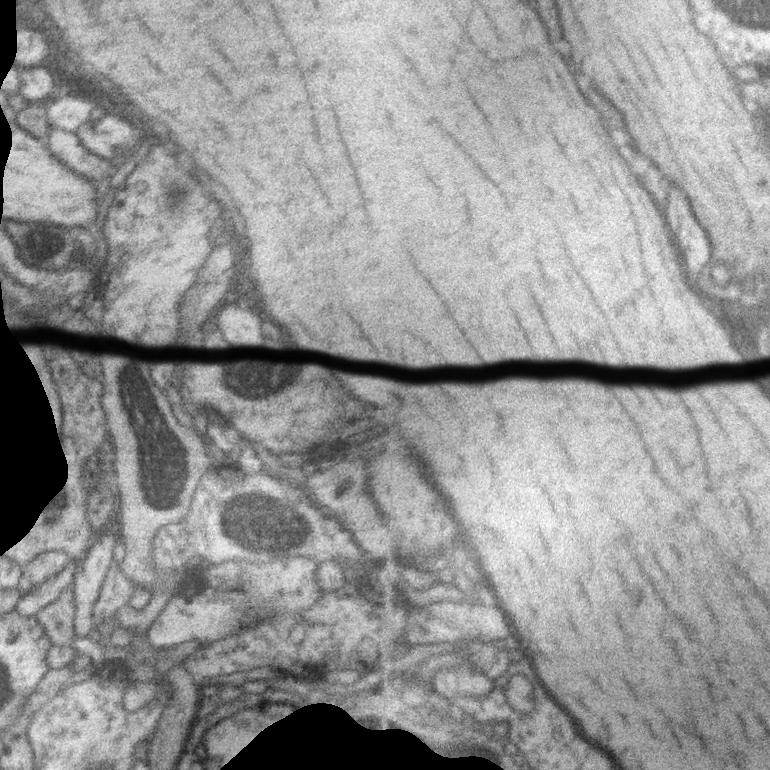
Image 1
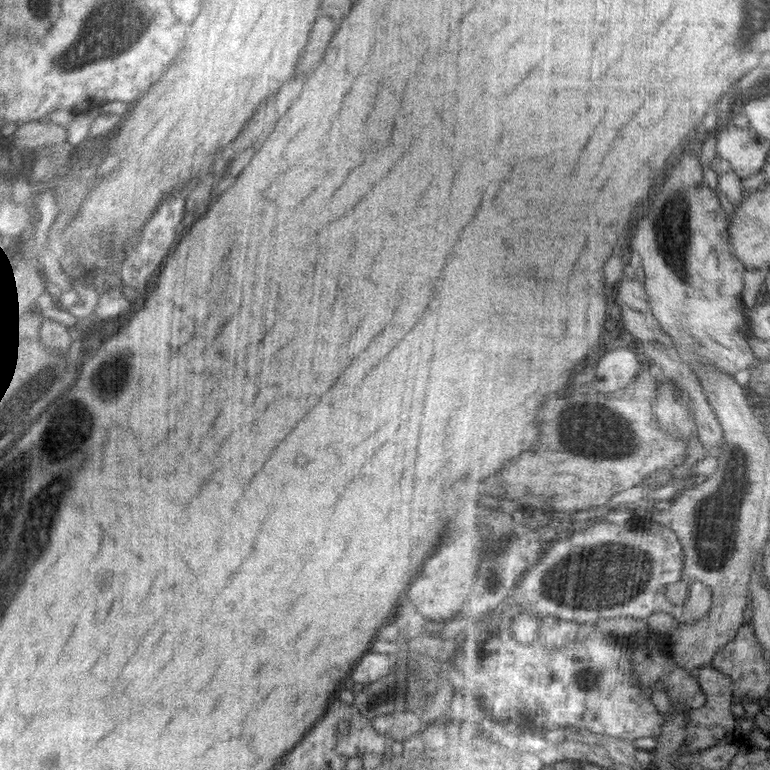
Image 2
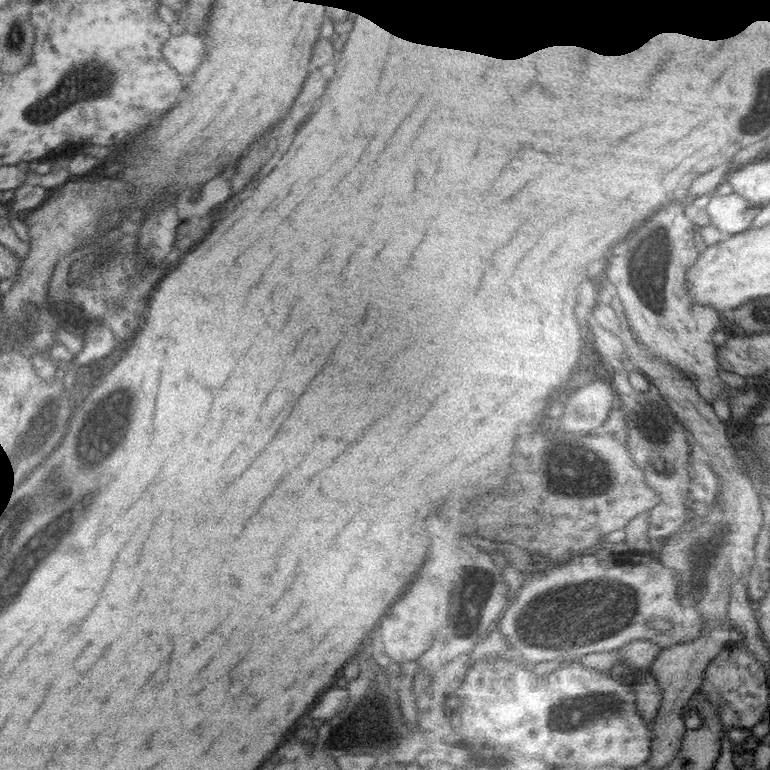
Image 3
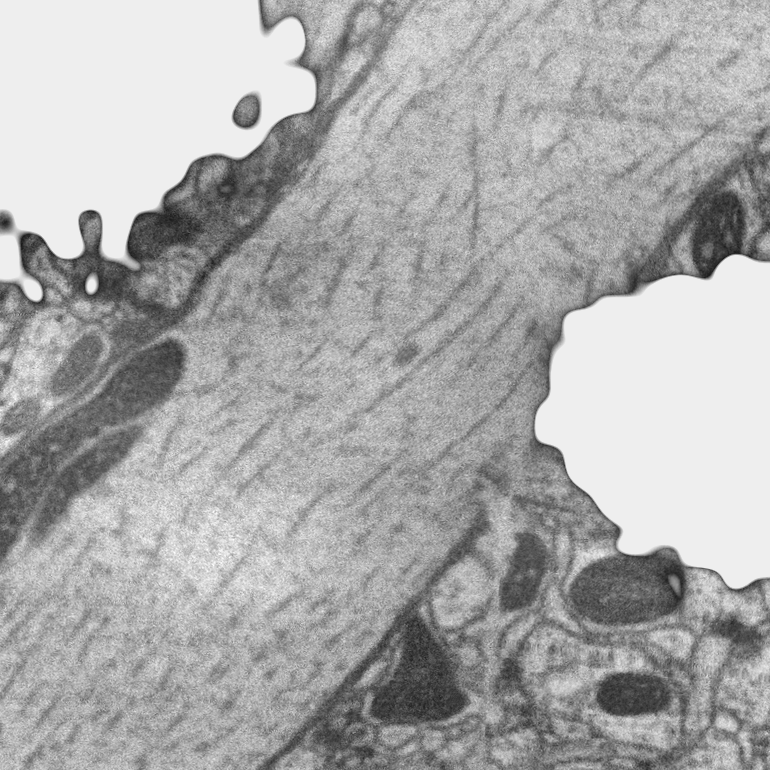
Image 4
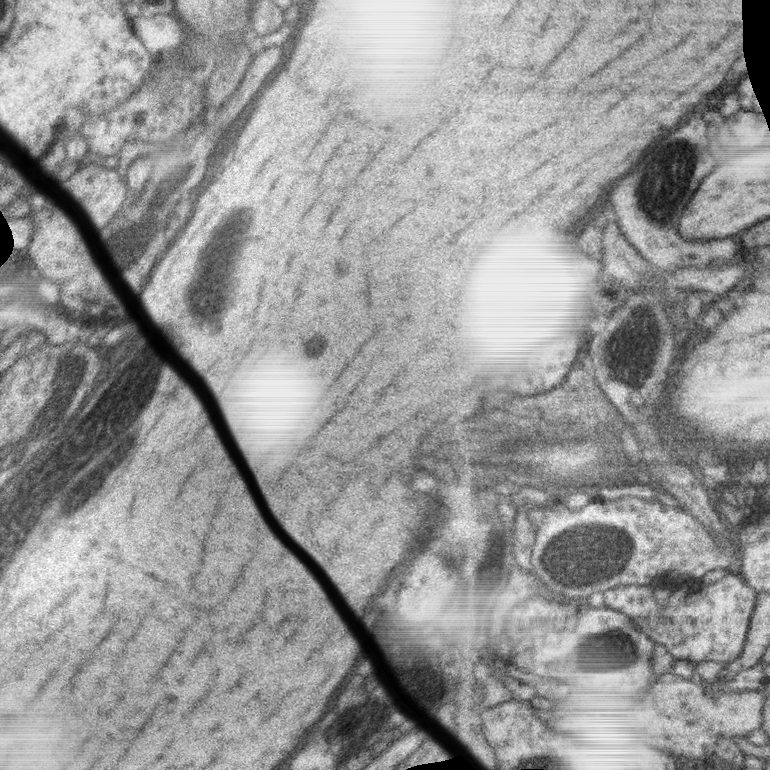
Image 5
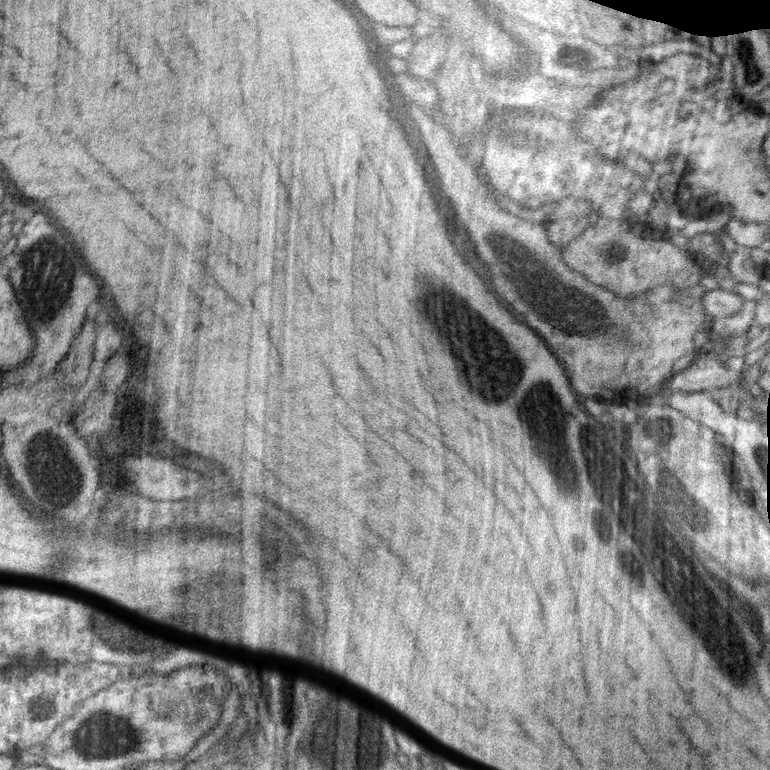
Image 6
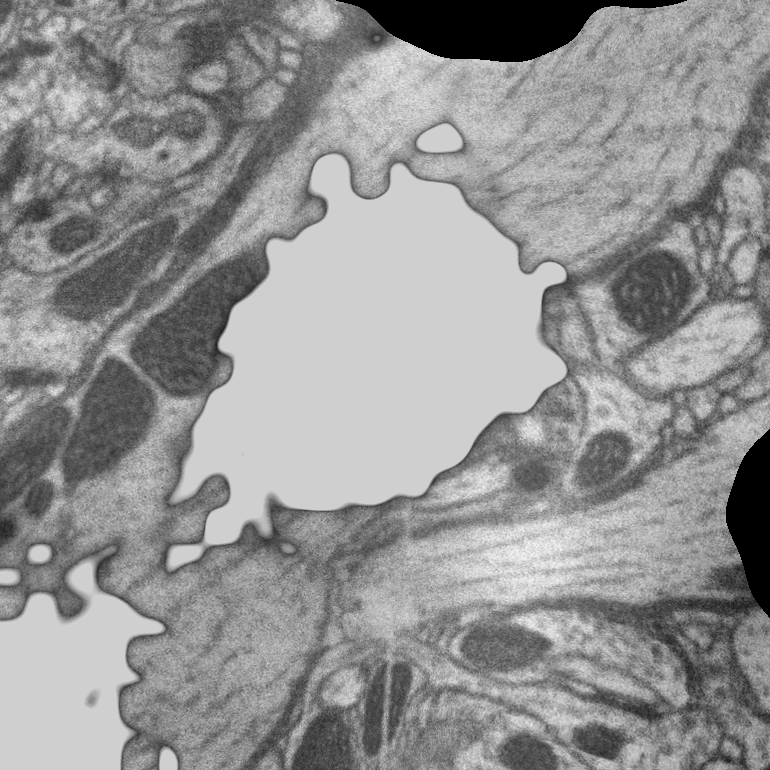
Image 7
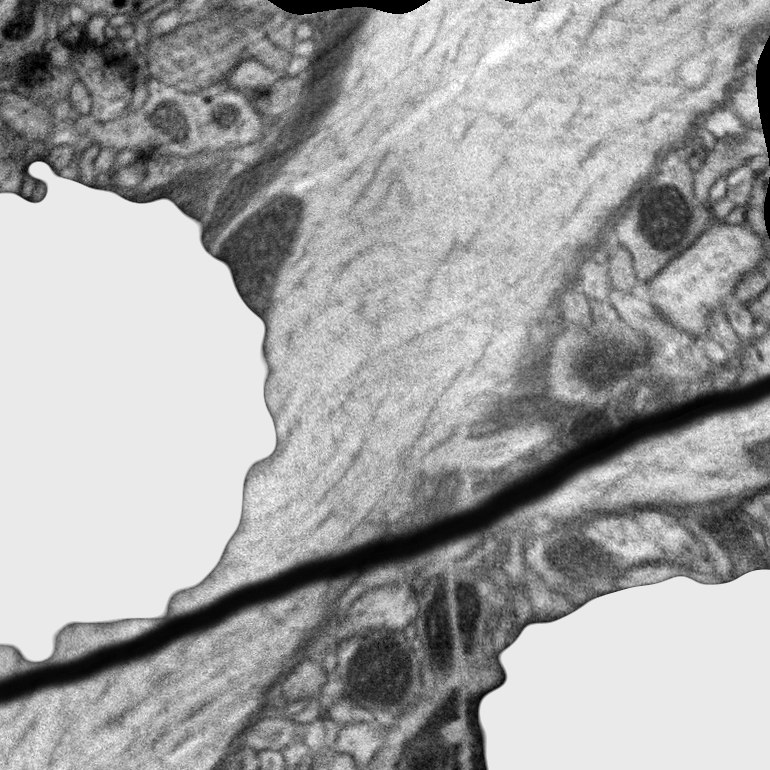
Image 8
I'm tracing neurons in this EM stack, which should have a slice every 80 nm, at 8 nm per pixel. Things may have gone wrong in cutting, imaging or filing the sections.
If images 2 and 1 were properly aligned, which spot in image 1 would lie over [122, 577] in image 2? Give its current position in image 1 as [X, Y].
[727, 509]

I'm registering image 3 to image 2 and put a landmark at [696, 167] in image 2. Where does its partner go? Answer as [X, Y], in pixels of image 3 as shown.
[678, 222]

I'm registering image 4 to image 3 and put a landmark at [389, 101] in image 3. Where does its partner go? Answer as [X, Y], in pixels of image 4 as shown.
[461, 69]

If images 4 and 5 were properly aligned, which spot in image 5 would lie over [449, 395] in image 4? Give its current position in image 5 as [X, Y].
[367, 383]

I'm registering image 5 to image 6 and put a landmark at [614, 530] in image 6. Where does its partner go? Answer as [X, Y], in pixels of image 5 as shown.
[110, 454]

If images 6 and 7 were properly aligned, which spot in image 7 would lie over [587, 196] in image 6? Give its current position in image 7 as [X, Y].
[102, 176]

